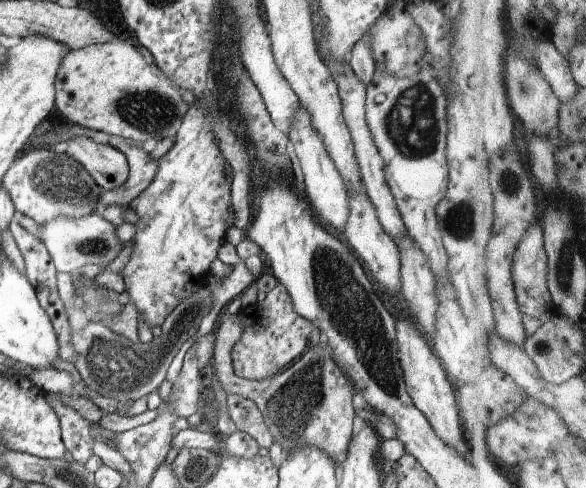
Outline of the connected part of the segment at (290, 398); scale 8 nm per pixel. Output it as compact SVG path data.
M237 314L224 320L219 317L215 330L213 372L226 394L241 396L256 403L273 442L282 446L284 456L302 446L314 446L332 458L335 468L338 468L344 462L352 442L354 386L332 358L330 344L323 342L316 346L309 345L298 359L266 380L244 380L235 374L231 361L231 346L240 340L244 330L242 320Z

